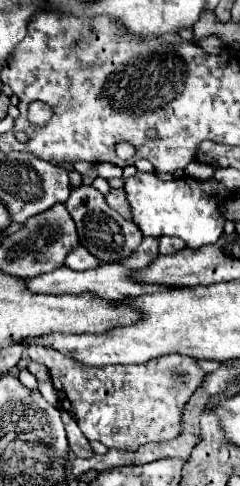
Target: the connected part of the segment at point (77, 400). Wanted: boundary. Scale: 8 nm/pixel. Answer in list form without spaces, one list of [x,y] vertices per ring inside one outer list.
[[[30,344],[28,356],[34,362],[40,362],[48,366],[52,384],[56,388],[60,406],[74,416],[78,422],[82,434],[88,440],[98,440],[106,448],[118,448],[118,450],[138,450],[140,446],[148,442],[166,442],[174,440],[182,434],[182,408],[190,400],[190,396],[196,392],[196,388],[202,384],[206,372],[198,366],[198,362],[190,356],[160,356],[154,360],[148,360],[146,364],[132,364],[132,366],[84,366],[76,358],[70,358],[52,346],[44,344]]]

